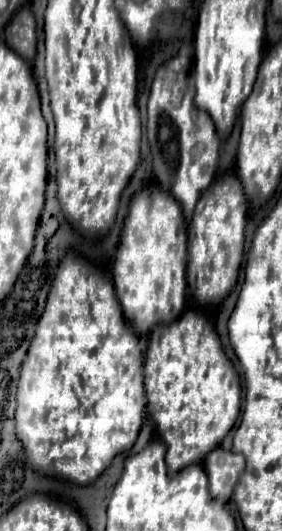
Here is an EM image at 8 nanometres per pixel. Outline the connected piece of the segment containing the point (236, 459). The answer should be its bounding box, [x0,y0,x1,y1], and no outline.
[205,446,245,500]

